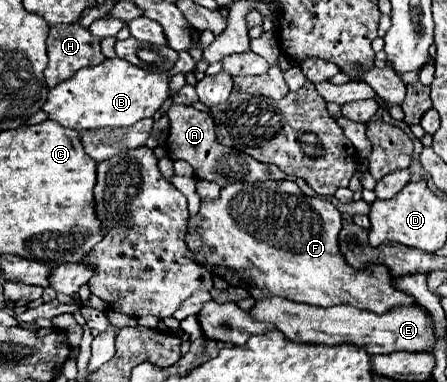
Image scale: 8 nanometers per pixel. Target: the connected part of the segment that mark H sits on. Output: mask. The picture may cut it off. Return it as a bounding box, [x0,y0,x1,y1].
[45,23,105,89]

